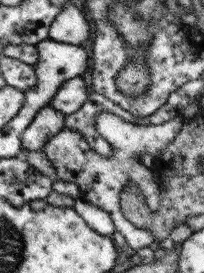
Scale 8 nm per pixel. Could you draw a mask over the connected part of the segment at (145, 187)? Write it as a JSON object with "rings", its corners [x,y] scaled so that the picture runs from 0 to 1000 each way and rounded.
{"rings":[[[480,414],[471,421],[471,480],[490,487],[490,502],[539,531],[539,560],[549,568],[490,568],[471,560],[412,509],[392,487],[343,480],[343,473],[304,473],[294,487],[275,487],[265,502],[235,509],[235,524],[206,538],[206,553],[225,560],[225,575],[255,590],[255,604],[275,612],[275,656],[304,663],[343,663],[373,670],[373,685],[392,692],[392,729],[422,744],[451,744],[471,758],[490,758],[500,773],[520,773],[549,802],[559,846],[588,853],[608,868],[608,905],[627,912],[696,912],[725,905],[755,868],[735,853],[716,853],[706,839],[667,839],[657,824],[637,824],[588,773],[588,707],[598,692],[647,670],[686,692],[686,714],[706,722],[706,744],[735,773],[765,773],[784,751],[784,692],[755,670],[745,626],[706,604],[686,604],[667,590],[667,575],[686,560],[735,560],[735,568],[775,568],[902,465],[922,436],[882,414],[873,429],[775,458],[775,451],[716,451],[716,458],[647,458],[608,436],[588,436],[578,421],[549,414]]]}

